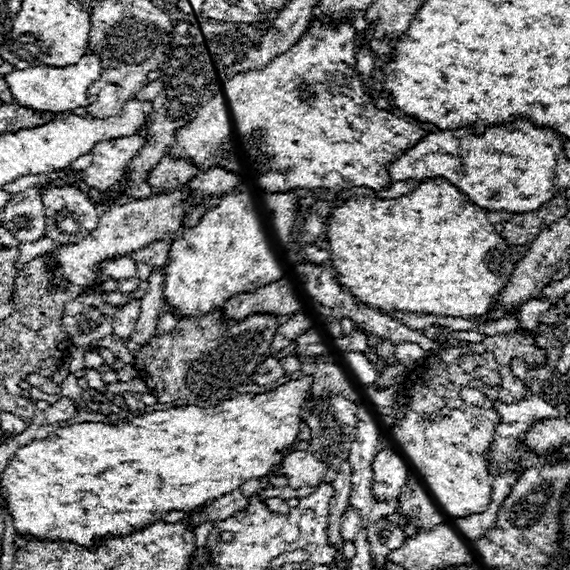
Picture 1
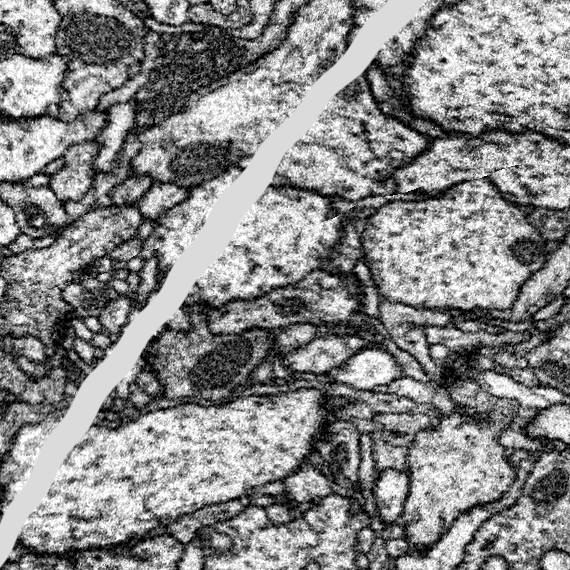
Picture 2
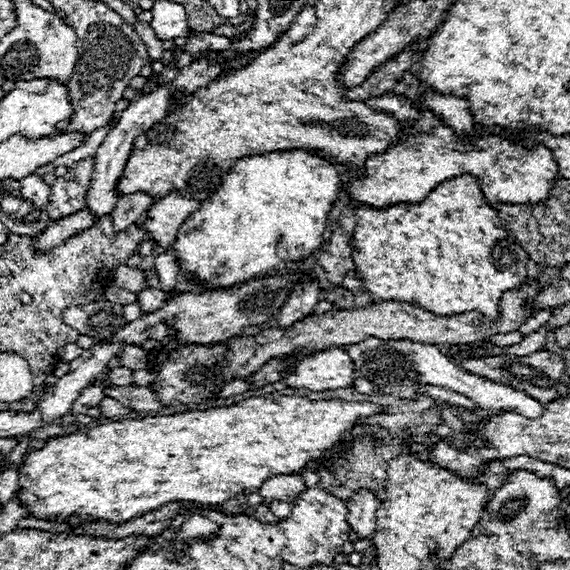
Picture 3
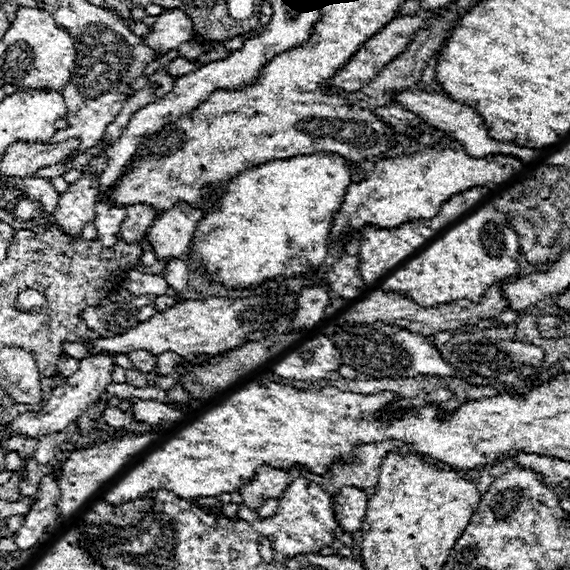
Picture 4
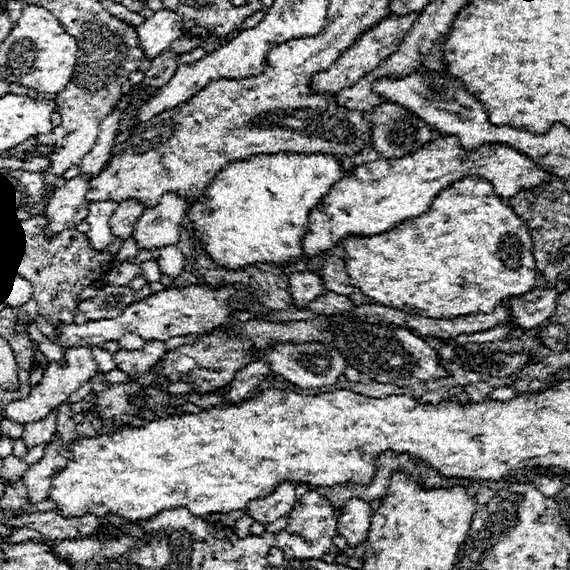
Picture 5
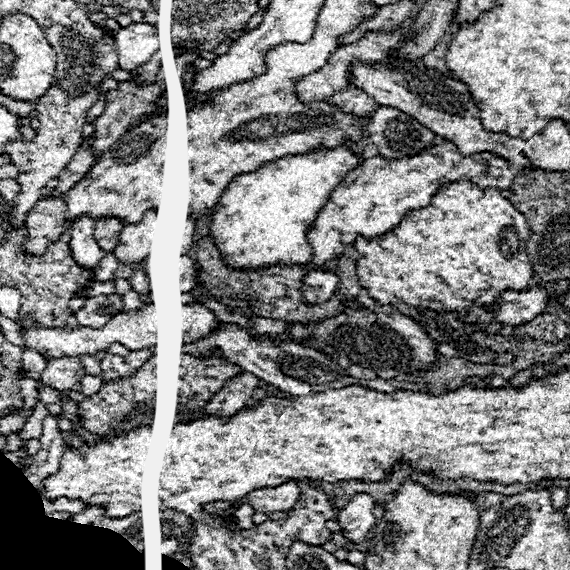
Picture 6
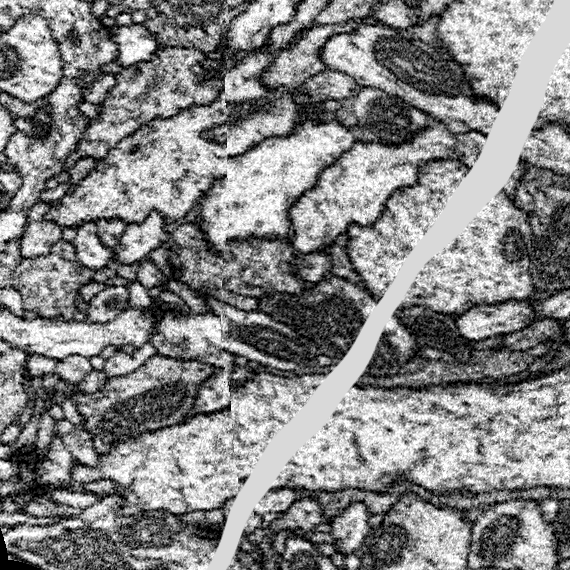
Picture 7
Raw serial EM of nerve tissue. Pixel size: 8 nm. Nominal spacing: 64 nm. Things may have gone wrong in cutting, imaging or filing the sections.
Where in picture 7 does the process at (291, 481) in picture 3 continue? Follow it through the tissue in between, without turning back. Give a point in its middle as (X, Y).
(271, 501)

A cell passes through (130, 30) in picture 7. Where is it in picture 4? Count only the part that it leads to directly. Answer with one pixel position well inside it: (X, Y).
(174, 28)

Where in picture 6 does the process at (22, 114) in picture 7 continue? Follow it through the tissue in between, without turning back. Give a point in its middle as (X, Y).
(24, 109)

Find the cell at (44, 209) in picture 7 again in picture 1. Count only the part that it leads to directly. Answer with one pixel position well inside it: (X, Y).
(110, 158)

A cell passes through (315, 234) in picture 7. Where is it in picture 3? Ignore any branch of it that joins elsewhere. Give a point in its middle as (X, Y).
(508, 172)

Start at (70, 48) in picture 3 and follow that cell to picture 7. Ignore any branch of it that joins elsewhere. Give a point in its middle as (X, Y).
(25, 63)

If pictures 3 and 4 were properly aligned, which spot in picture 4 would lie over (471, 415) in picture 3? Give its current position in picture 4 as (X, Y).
(464, 403)

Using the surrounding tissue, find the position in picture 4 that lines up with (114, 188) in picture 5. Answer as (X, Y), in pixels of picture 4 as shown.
(120, 198)

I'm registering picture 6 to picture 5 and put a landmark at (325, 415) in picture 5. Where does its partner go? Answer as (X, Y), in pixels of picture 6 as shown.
(332, 412)

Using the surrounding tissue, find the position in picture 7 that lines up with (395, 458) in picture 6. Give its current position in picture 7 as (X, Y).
(393, 462)

